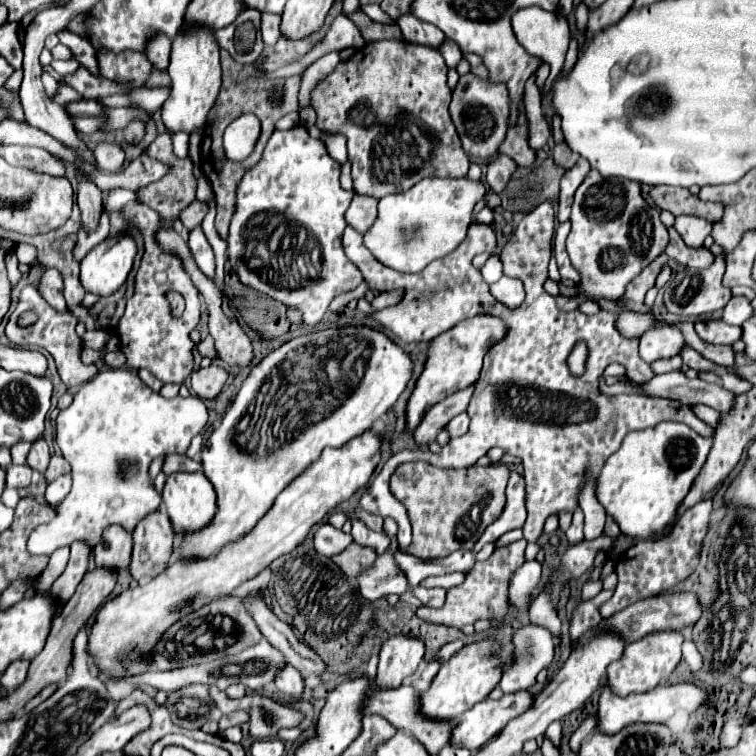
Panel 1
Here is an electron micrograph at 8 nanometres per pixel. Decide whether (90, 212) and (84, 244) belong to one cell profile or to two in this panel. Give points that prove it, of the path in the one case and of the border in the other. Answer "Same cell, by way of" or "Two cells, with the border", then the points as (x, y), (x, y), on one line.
Two cells, with the border (82, 228), (85, 229), (86, 232), (96, 231), (99, 228), (101, 215), (103, 214), (103, 211), (105, 209)

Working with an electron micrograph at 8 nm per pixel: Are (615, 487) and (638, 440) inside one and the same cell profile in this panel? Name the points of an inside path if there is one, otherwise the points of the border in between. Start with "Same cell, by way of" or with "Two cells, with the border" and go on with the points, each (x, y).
Same cell, by way of (631, 464)

